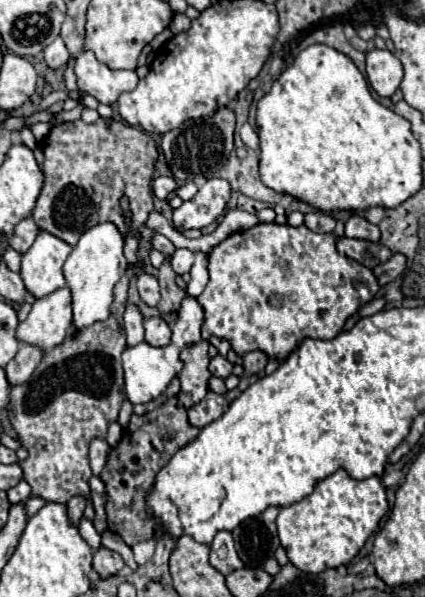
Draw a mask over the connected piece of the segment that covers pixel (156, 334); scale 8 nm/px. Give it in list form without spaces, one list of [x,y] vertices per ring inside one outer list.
[[[150,317],[144,319],[144,329],[146,329],[146,343],[152,347],[164,347],[170,343],[170,327],[162,317]]]

